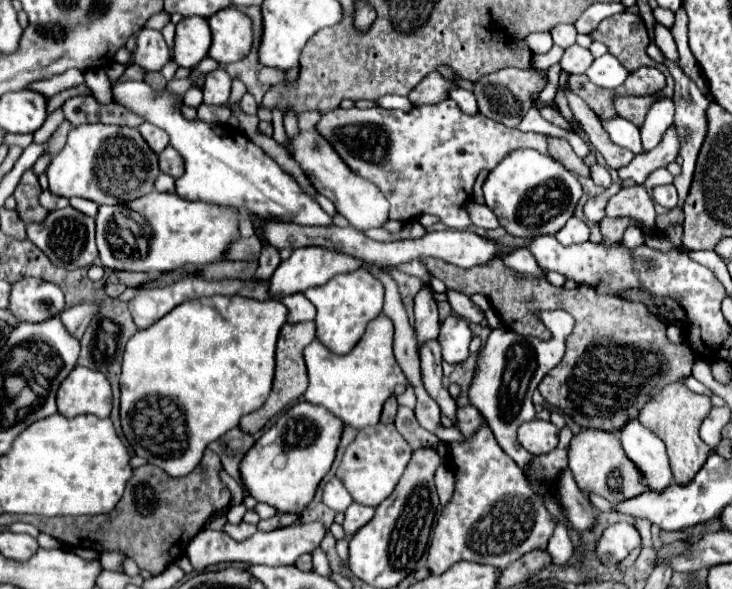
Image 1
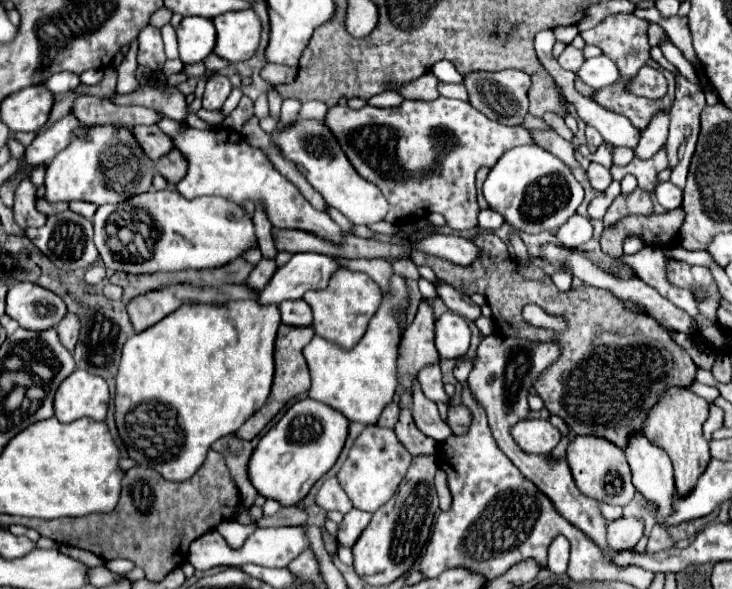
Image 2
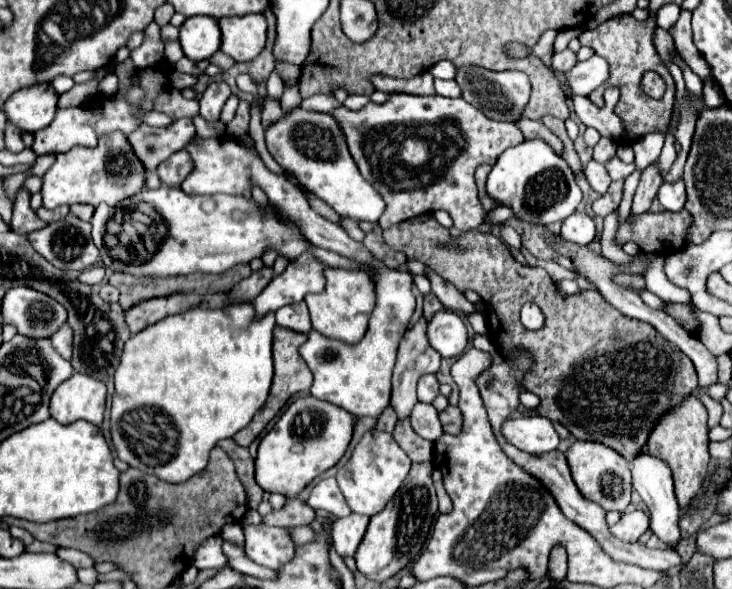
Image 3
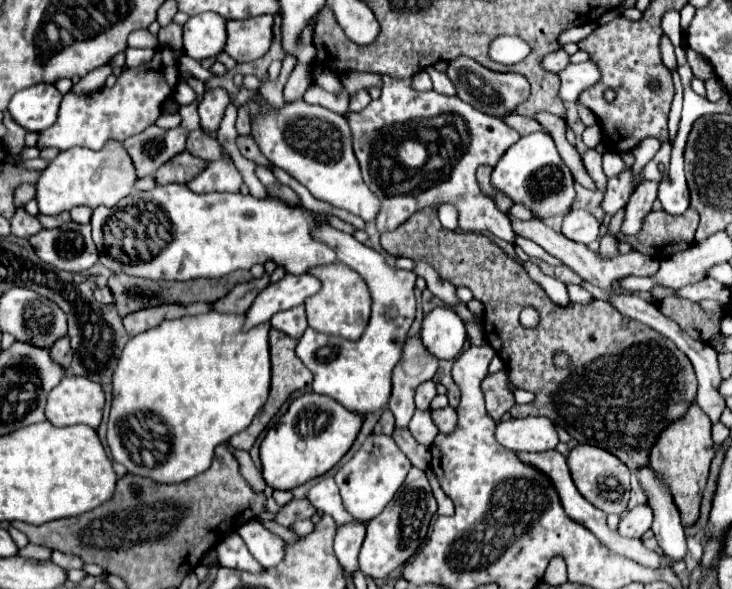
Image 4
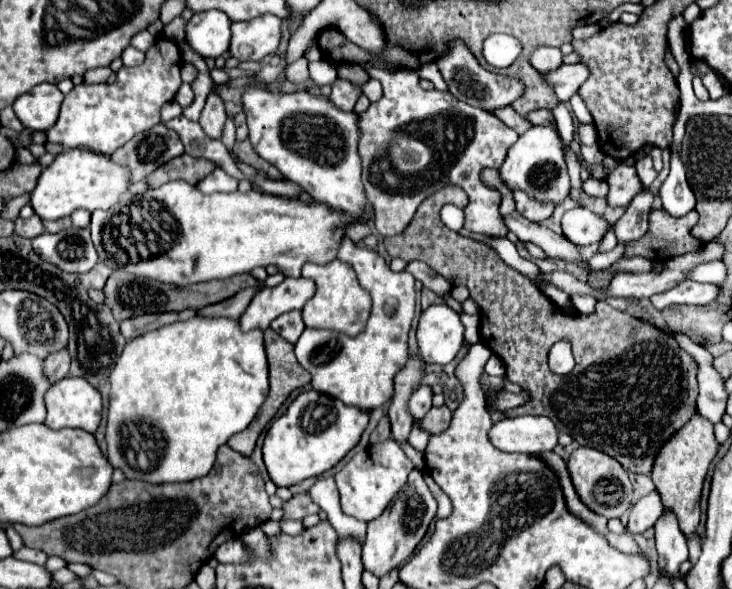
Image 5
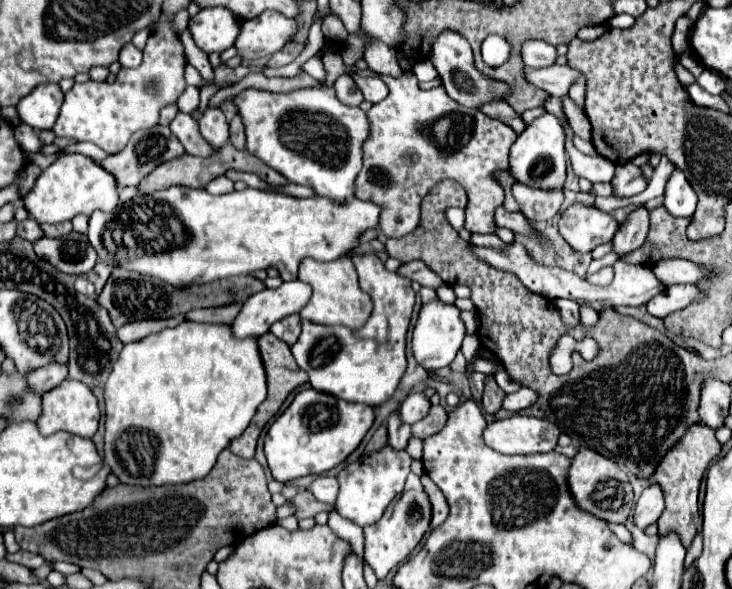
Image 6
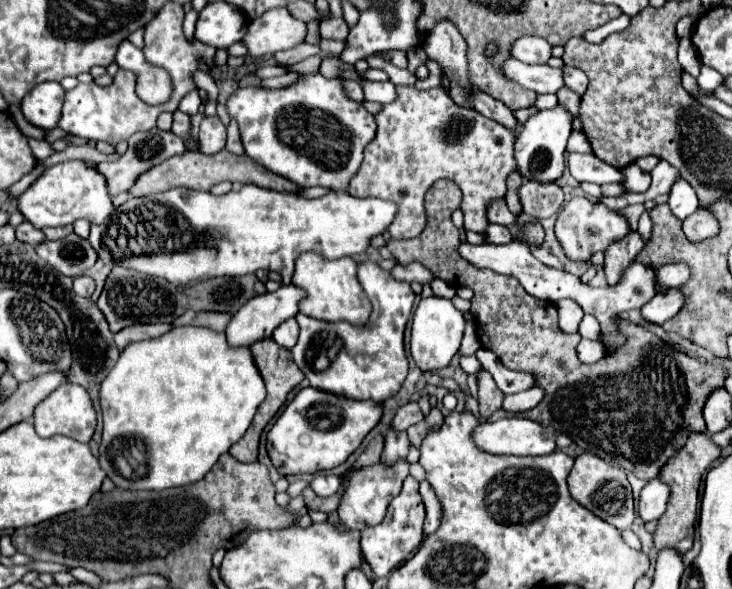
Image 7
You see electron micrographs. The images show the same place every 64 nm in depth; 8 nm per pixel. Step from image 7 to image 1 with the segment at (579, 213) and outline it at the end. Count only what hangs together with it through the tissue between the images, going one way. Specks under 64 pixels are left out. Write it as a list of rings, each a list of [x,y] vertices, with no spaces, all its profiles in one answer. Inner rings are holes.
[[[572,216],[566,226],[556,234],[558,242],[564,244],[564,246],[570,246],[570,244],[580,244],[580,242],[586,242],[590,236],[590,230],[588,230],[588,224],[576,216]]]

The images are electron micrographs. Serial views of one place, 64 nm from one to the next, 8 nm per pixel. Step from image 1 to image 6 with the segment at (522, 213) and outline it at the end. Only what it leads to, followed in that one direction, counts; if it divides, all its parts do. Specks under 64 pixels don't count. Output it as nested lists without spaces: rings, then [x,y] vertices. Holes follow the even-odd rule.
[[[544,114],[534,120],[512,144],[510,148],[510,176],[518,184],[528,184],[530,188],[544,188],[544,190],[564,190],[566,182],[566,156],[564,156],[564,128],[562,122],[554,114]]]

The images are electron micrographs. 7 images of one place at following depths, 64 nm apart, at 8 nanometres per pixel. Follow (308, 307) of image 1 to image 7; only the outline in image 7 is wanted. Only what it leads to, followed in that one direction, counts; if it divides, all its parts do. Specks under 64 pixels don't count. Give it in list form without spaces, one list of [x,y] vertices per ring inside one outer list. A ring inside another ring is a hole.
[[[292,318],[292,320],[286,320],[284,324],[280,324],[280,328],[276,328],[276,332],[272,334],[274,336],[274,340],[280,344],[280,346],[284,346],[284,348],[292,348],[294,344],[296,344],[296,340],[298,340],[298,324],[296,324],[296,320]]]

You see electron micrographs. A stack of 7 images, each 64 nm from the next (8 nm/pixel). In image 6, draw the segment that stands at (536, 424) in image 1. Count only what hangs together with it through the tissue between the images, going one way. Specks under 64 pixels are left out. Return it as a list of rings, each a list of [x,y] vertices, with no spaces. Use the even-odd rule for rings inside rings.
[[[512,416],[496,420],[484,430],[486,444],[502,454],[534,454],[552,452],[558,442],[560,430],[544,418]]]

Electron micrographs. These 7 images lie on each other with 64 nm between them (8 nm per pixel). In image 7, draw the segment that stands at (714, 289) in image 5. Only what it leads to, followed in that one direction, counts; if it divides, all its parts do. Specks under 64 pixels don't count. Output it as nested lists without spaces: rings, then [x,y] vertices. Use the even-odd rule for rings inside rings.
[[[666,288],[660,290],[648,304],[642,306],[642,316],[648,322],[664,324],[664,320],[670,320],[680,308],[684,306],[684,294],[680,288]]]

